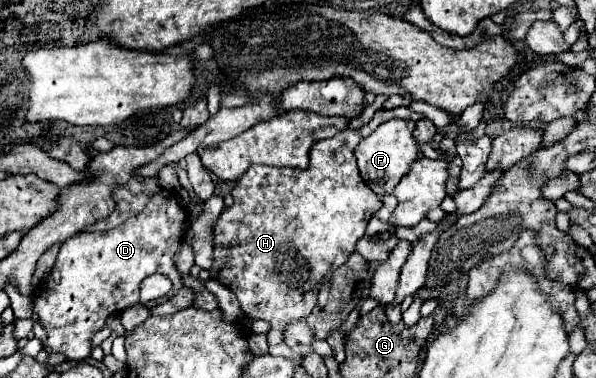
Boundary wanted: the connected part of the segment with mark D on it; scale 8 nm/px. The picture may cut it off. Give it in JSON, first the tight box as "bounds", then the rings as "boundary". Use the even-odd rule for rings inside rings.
{"bounds":[33,189,187,361],"boundary":[[[167,189],[155,193],[145,209],[109,231],[77,233],[61,243],[55,267],[40,283],[33,305],[41,325],[47,331],[47,347],[53,353],[65,355],[69,361],[83,361],[91,355],[91,337],[99,331],[107,317],[125,311],[139,303],[141,281],[153,273],[167,275],[173,283],[169,295],[157,301],[147,301],[145,307],[157,307],[173,297],[183,287],[183,275],[175,267],[175,253],[185,235],[187,211],[181,199]]]}

